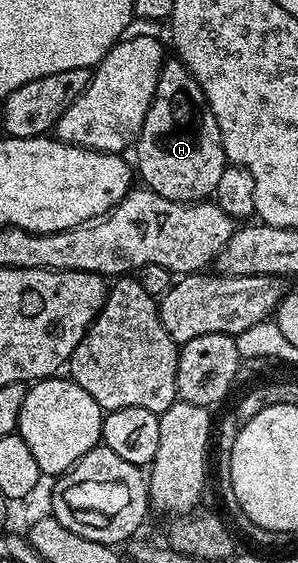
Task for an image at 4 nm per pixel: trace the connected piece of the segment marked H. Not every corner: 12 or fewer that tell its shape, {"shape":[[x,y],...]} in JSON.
{"shape":[[165,61],[135,143],[159,196],[203,202],[227,165],[219,124]]}

